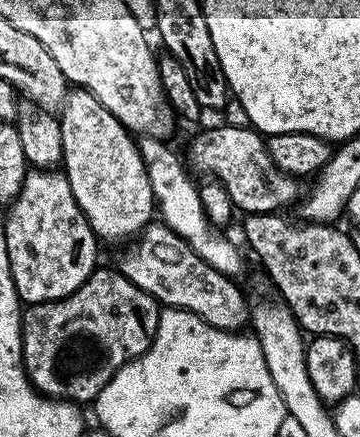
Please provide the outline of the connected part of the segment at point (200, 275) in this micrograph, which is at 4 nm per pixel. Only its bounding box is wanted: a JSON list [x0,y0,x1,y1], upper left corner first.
[120,221,251,333]

